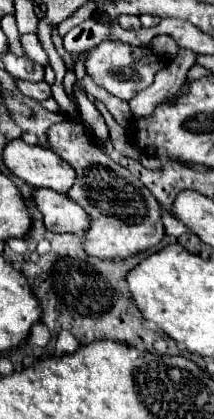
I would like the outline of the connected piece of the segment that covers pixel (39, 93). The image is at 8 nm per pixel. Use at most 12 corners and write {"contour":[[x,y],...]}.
{"contour":[[17,80],[19,90],[39,102],[51,98],[47,82]]}

